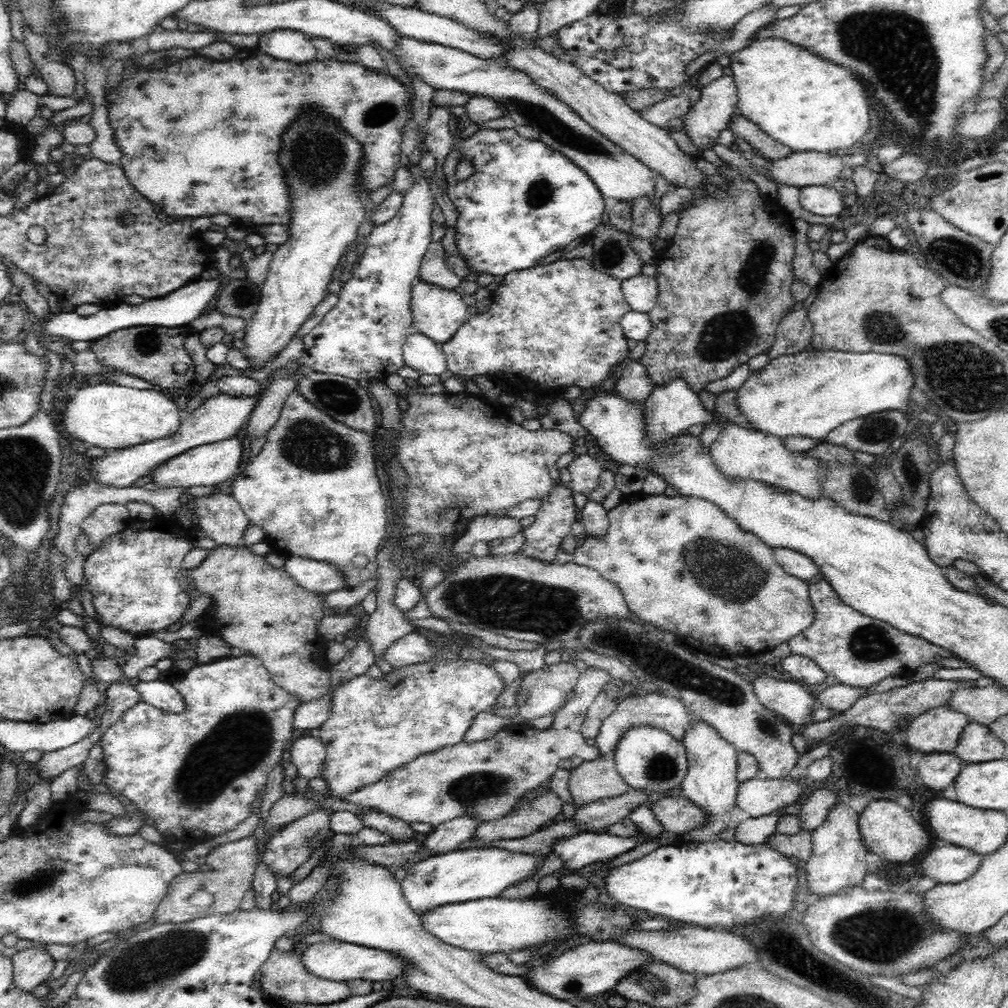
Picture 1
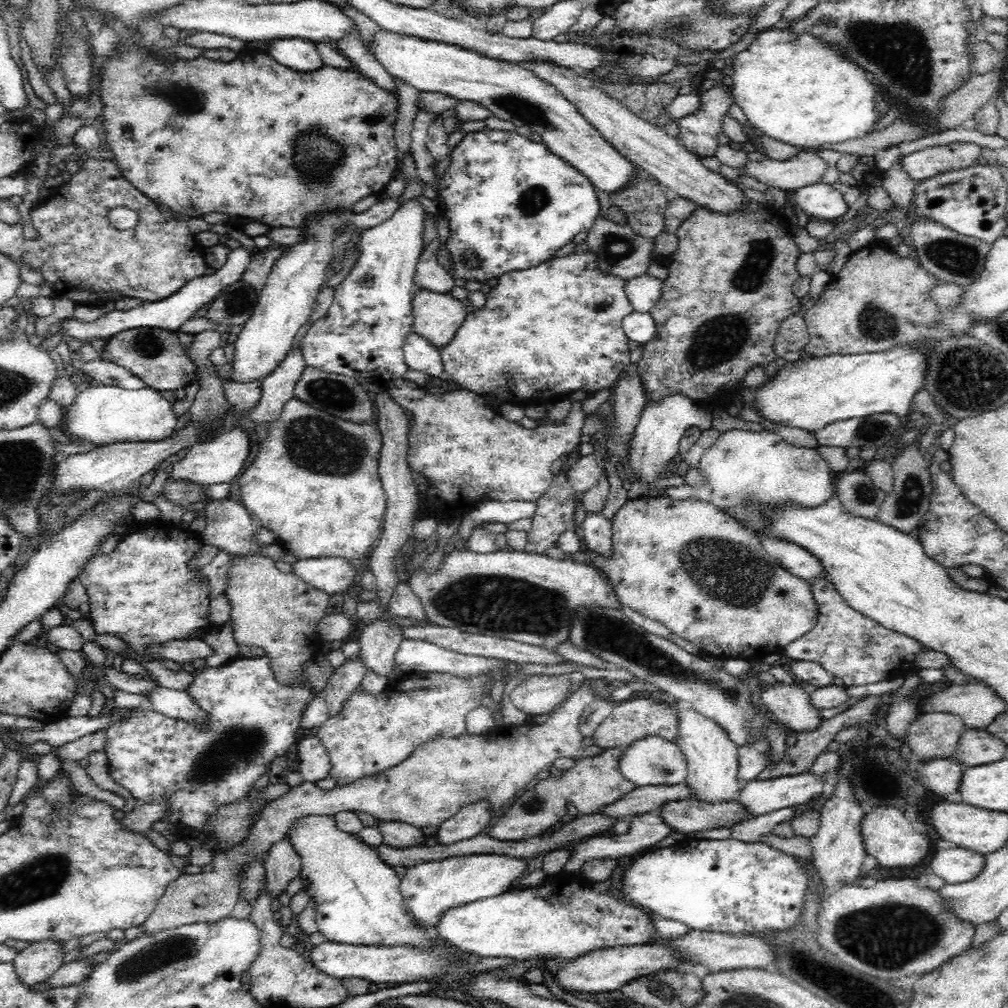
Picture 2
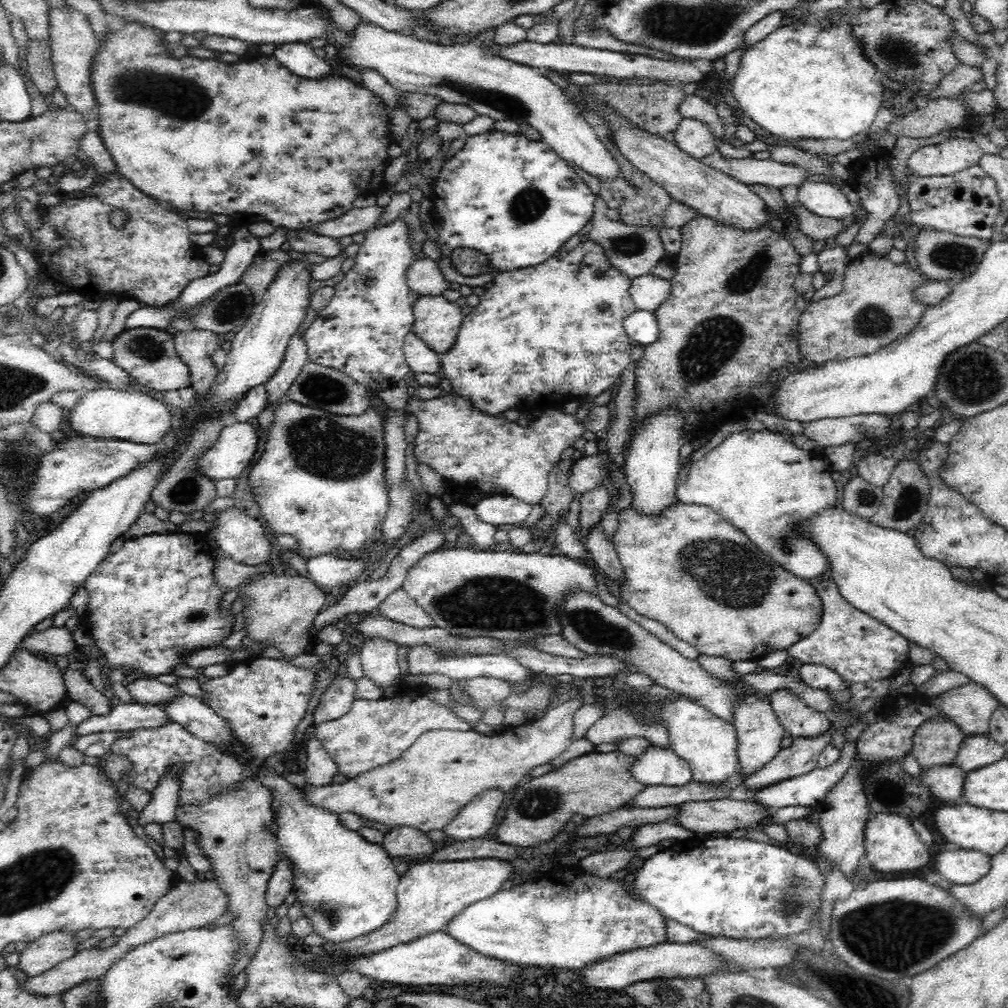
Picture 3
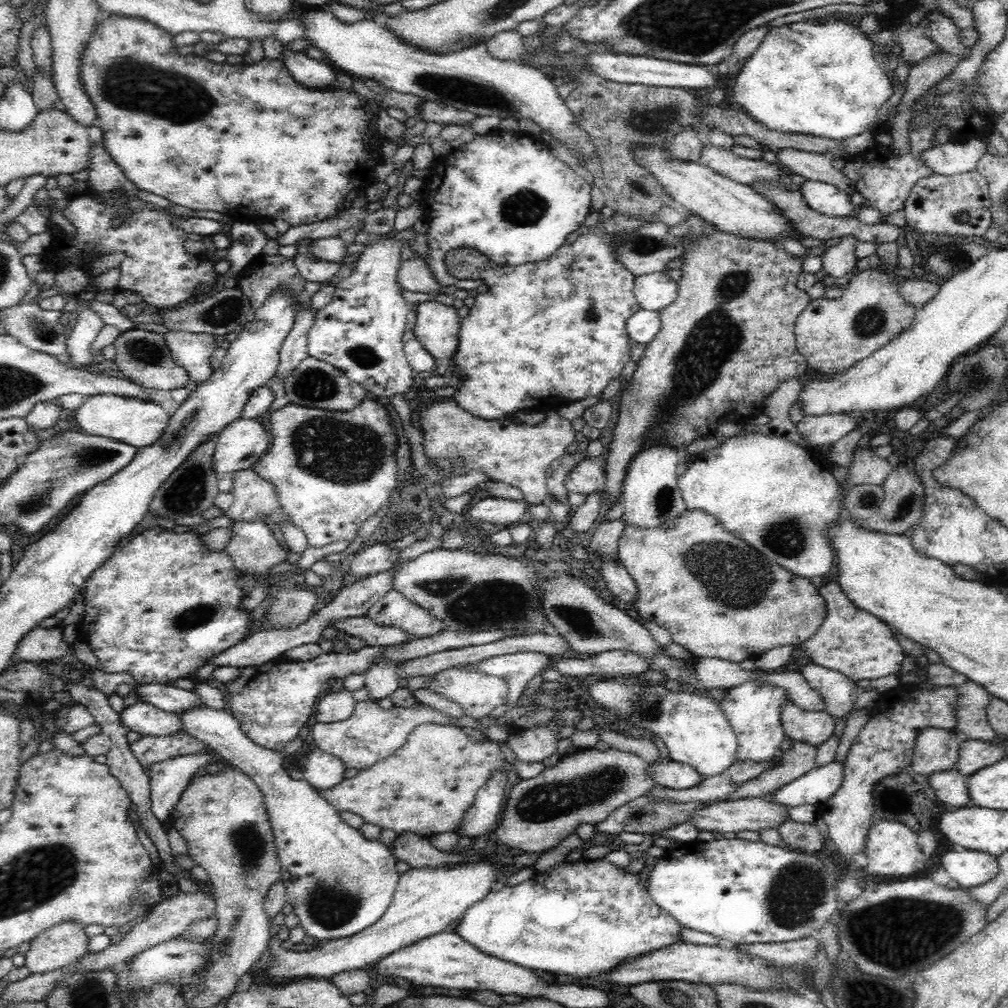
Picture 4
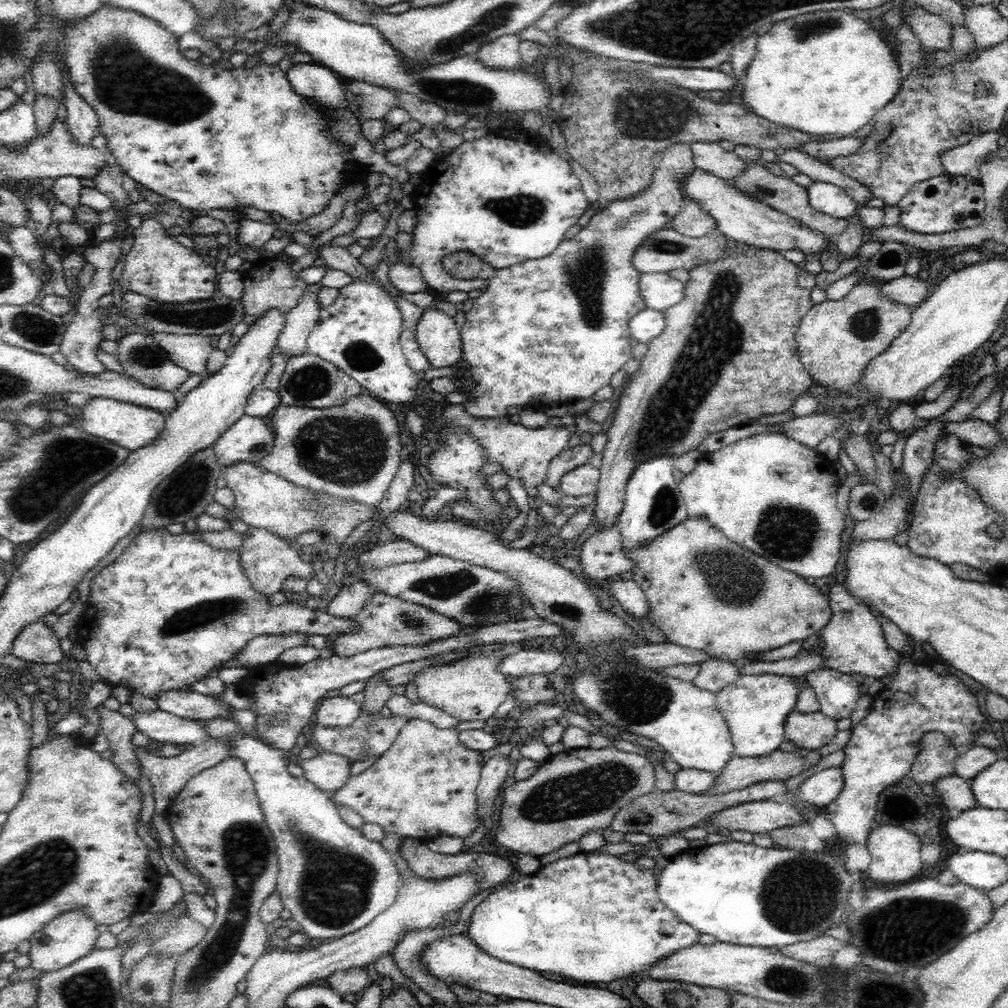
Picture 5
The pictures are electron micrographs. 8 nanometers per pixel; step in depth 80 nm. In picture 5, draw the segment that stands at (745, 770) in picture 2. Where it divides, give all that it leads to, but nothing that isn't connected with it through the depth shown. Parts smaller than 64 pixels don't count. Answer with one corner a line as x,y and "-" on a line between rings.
771,674
742,675
736,682
729,684
717,692
717,707
726,719
730,735
734,740
735,756
745,758
762,758
779,751
780,745
786,741
784,724
790,710
795,708
798,687
789,676

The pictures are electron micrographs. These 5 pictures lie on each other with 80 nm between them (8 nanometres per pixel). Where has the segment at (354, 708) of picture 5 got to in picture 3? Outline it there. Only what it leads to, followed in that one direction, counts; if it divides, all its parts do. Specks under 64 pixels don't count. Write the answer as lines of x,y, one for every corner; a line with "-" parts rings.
336,675
312,712
313,726
341,718
354,702
356,679

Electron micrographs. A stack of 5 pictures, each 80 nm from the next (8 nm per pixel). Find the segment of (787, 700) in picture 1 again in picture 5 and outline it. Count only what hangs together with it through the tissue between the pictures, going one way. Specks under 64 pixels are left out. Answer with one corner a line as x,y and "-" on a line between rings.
792,708
783,726
785,739
800,749
818,751
822,746
834,740
837,734
837,722
822,712
800,713

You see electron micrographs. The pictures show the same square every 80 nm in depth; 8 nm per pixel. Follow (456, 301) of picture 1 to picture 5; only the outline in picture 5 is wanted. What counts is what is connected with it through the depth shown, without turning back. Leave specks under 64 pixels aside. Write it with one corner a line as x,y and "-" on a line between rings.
429,306
413,325
420,348
425,352
431,367
446,368
460,360
461,329
448,314

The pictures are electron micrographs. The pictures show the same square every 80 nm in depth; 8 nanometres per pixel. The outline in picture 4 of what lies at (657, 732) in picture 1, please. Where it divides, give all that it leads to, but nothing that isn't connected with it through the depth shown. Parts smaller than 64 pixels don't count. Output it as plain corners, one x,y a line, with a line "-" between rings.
660,756
657,762
648,764
646,774
655,786
670,789
692,788
704,780
690,765

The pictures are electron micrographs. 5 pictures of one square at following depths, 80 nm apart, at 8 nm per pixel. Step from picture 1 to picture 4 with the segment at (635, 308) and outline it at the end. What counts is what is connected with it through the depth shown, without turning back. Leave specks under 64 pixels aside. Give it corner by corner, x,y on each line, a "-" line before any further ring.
666,273
646,274
635,278
632,292
642,310
662,311
677,298
677,282

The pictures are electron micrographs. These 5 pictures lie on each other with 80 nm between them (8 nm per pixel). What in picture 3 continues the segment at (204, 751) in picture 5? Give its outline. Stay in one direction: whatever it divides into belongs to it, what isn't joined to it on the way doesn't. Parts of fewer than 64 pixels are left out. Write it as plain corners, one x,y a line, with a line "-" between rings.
166,776
158,784
158,790
154,790
148,804
138,810
137,821
145,827
148,823
164,824
172,822
176,818
179,801
179,780
177,776

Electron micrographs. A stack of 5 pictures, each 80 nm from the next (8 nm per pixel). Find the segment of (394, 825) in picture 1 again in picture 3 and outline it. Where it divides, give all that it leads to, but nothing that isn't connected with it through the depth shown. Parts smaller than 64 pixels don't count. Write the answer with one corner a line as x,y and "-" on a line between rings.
392,826
383,834
380,844
383,850
398,860
427,861
427,855
435,852
432,840
425,832
413,826

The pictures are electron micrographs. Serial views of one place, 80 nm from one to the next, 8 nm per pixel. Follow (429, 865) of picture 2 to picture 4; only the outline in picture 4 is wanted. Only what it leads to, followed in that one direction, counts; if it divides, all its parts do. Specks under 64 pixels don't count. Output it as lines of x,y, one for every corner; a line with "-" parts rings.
491,860
464,862
440,867
410,868
399,876
395,893
386,912
372,926
346,938
327,941
312,951
292,952
280,945
277,937
269,939
273,959
267,968
271,982
282,984
294,978
330,978
339,972
366,969
380,958
440,931
461,918
466,909
480,902
498,881
498,866

